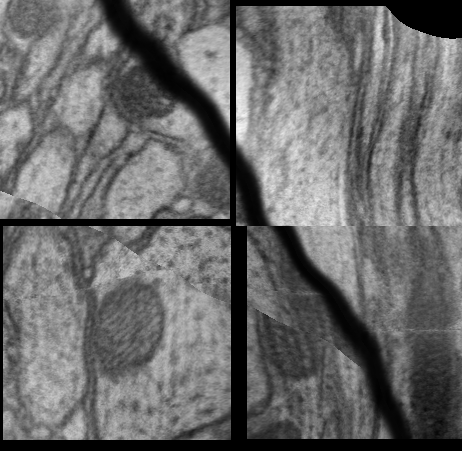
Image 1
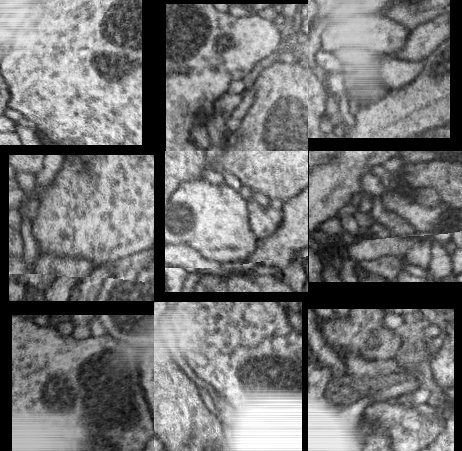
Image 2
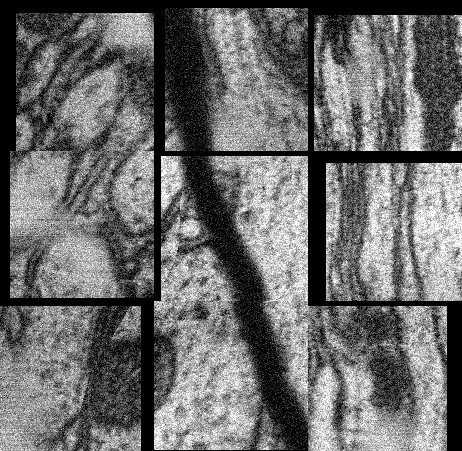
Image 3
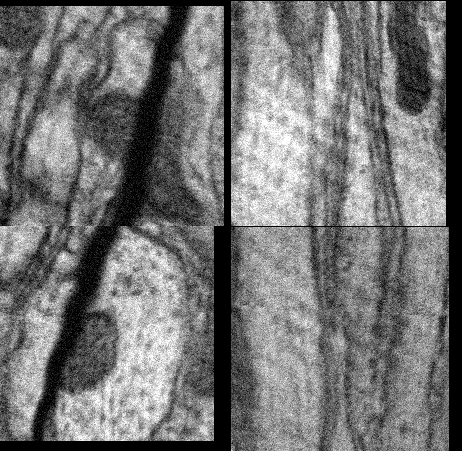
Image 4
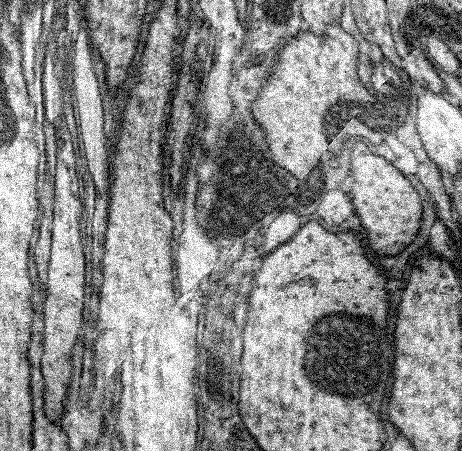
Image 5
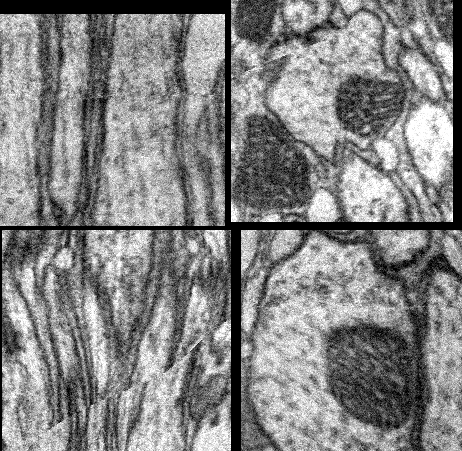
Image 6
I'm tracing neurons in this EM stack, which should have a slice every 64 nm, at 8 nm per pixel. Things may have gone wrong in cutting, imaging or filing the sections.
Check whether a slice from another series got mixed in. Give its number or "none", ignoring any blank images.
2

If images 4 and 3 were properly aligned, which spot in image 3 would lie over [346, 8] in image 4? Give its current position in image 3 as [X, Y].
[356, 57]

